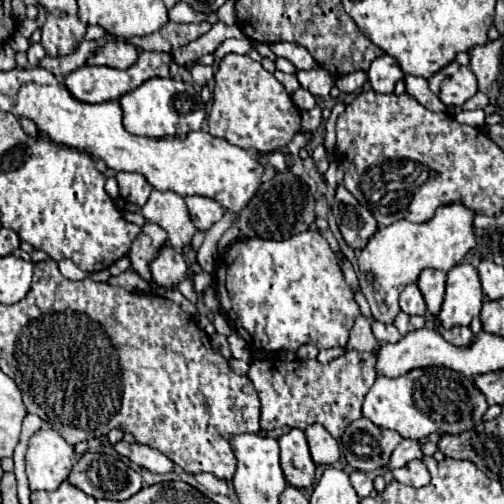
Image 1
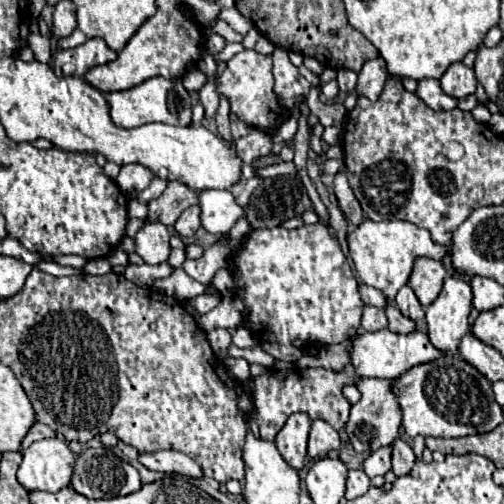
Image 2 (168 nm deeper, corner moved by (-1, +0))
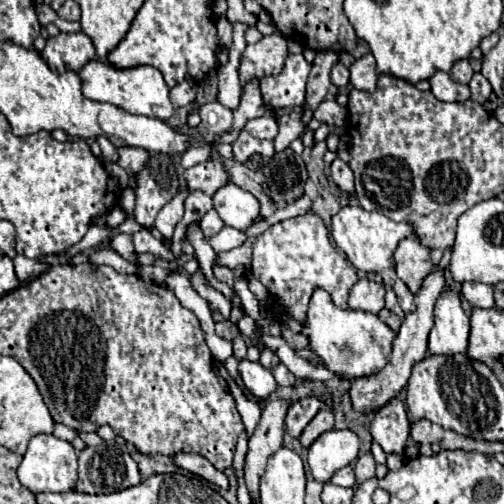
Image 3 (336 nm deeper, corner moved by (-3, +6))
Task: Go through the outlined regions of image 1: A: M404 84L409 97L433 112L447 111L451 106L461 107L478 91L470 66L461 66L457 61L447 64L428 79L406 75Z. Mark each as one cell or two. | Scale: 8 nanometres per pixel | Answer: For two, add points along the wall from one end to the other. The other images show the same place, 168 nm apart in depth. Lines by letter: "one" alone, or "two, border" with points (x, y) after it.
A: two, border (428, 79), (428, 88), (446, 108)

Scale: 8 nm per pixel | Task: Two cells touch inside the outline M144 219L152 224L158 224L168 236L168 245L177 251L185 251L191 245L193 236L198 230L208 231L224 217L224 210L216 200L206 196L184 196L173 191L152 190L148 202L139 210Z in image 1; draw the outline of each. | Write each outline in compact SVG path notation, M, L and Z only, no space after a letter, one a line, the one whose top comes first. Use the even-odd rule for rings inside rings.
M152 190L148 202L139 211L147 222L158 224L162 230L165 230L168 236L167 244L177 251L185 251L191 245L194 234L198 232L189 217L184 197L175 194L173 191Z
M184 196L189 217L198 230L208 231L224 217L224 210L216 200L206 196Z

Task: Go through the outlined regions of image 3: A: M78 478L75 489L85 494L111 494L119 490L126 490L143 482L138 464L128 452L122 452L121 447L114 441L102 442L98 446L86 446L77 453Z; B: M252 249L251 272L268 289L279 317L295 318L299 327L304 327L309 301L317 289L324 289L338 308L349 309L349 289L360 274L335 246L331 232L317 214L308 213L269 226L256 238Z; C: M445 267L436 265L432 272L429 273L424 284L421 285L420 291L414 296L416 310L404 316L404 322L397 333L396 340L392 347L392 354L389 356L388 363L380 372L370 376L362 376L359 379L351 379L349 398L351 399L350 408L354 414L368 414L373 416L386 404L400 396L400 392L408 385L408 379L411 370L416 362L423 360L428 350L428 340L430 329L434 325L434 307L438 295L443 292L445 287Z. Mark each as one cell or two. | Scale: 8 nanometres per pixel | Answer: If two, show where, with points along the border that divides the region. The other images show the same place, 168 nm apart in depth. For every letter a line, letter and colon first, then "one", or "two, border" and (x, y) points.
A: one
B: one
C: one

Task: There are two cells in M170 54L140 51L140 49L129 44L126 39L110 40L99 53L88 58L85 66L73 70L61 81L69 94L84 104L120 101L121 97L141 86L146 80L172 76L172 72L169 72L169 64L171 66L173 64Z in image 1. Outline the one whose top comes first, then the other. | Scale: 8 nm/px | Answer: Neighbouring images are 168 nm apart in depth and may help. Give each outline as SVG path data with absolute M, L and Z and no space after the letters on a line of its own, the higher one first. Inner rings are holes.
M126 39L110 40L99 53L88 58L87 64L128 70L139 58L140 49L129 44Z
M140 51L140 58L136 64L133 64L128 70L117 70L109 66L96 66L86 64L82 68L77 68L68 76L62 79L63 86L69 91L69 94L84 104L101 104L103 102L120 101L128 92L132 92L138 86L145 83L151 78L165 78L172 76L169 72L169 64L172 66L173 61L171 53Z

